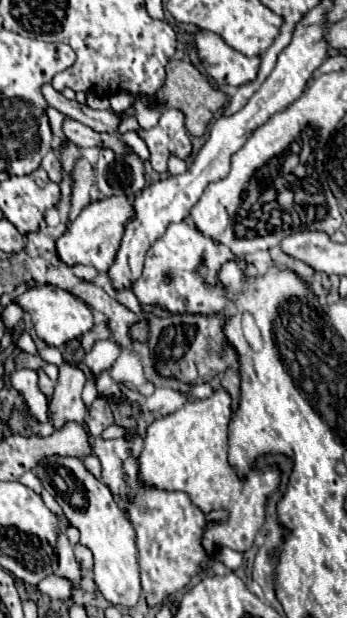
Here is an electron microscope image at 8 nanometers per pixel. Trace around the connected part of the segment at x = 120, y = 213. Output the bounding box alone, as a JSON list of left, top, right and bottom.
[56,194,136,272]

